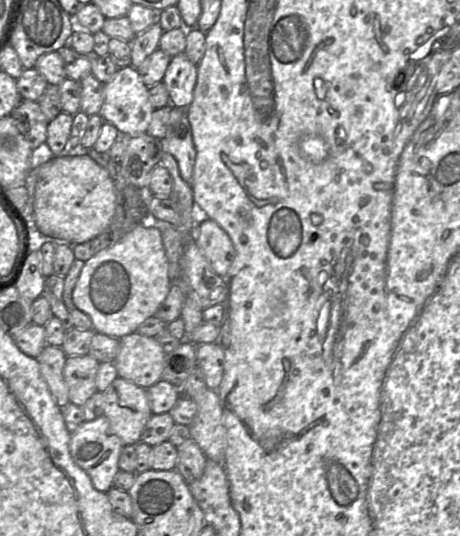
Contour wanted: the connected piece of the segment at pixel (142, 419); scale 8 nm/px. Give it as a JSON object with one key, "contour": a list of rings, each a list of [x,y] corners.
{"contour":[[[117,377],[103,393],[103,412],[125,445],[137,444],[153,412],[146,389]]]}

